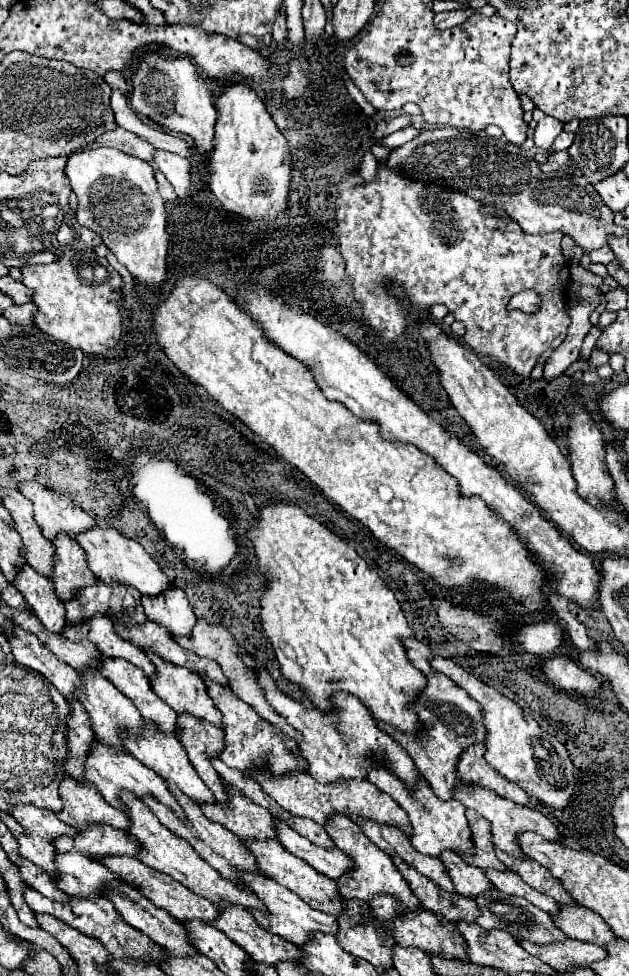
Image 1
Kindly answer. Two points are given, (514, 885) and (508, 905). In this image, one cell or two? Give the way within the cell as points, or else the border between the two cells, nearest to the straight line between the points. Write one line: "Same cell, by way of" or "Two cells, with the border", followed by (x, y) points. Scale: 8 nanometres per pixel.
Two cells, with the border (494, 887), (499, 892), (524, 898), (533, 906), (539, 907), (543, 912), (548, 912), (552, 917)

